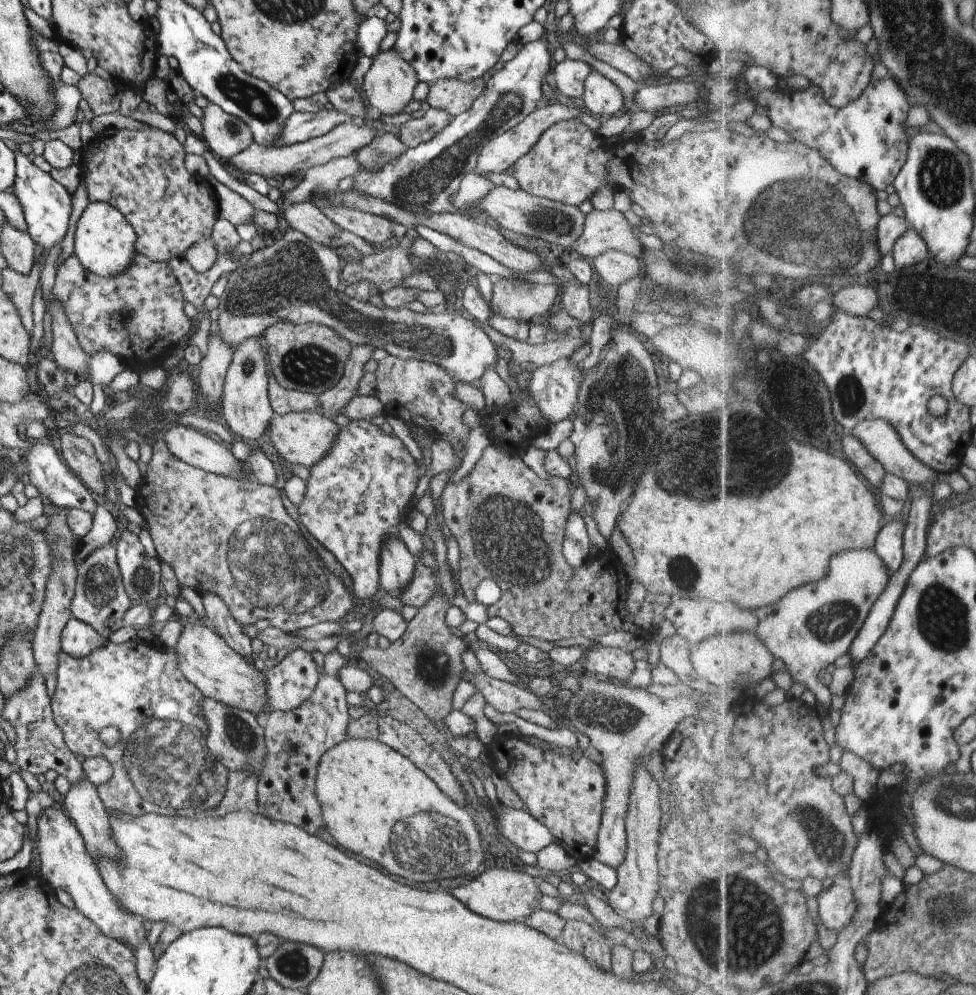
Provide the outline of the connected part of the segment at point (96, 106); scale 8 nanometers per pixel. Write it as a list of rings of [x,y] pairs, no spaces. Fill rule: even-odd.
[[[87,73],[77,81],[76,87],[95,116],[118,112],[120,89],[116,84]]]

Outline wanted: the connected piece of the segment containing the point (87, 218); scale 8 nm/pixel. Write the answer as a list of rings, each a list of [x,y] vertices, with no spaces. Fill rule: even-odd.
[[[93,201],[85,206],[79,220],[75,222],[73,240],[73,255],[79,264],[90,273],[105,278],[123,274],[138,254],[135,252],[135,232],[131,224],[119,210],[103,201]]]

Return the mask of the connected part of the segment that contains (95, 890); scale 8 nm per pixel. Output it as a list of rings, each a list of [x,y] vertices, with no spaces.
[[[47,807],[37,817],[35,838],[37,838],[37,854],[40,859],[40,869],[37,872],[43,882],[47,882],[51,889],[61,888],[67,892],[73,900],[74,908],[85,918],[89,918],[103,936],[129,944],[135,949],[140,946],[146,936],[141,920],[121,910],[121,905],[107,890],[91,856],[87,854],[79,831],[60,808]]]

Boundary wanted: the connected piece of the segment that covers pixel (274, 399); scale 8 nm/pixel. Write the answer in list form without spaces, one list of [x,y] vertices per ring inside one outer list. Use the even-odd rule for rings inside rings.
[[[271,372],[267,373],[267,394],[269,396],[269,404],[273,414],[283,416],[289,412],[309,411],[321,413],[319,402],[314,394],[297,392],[281,388]]]

